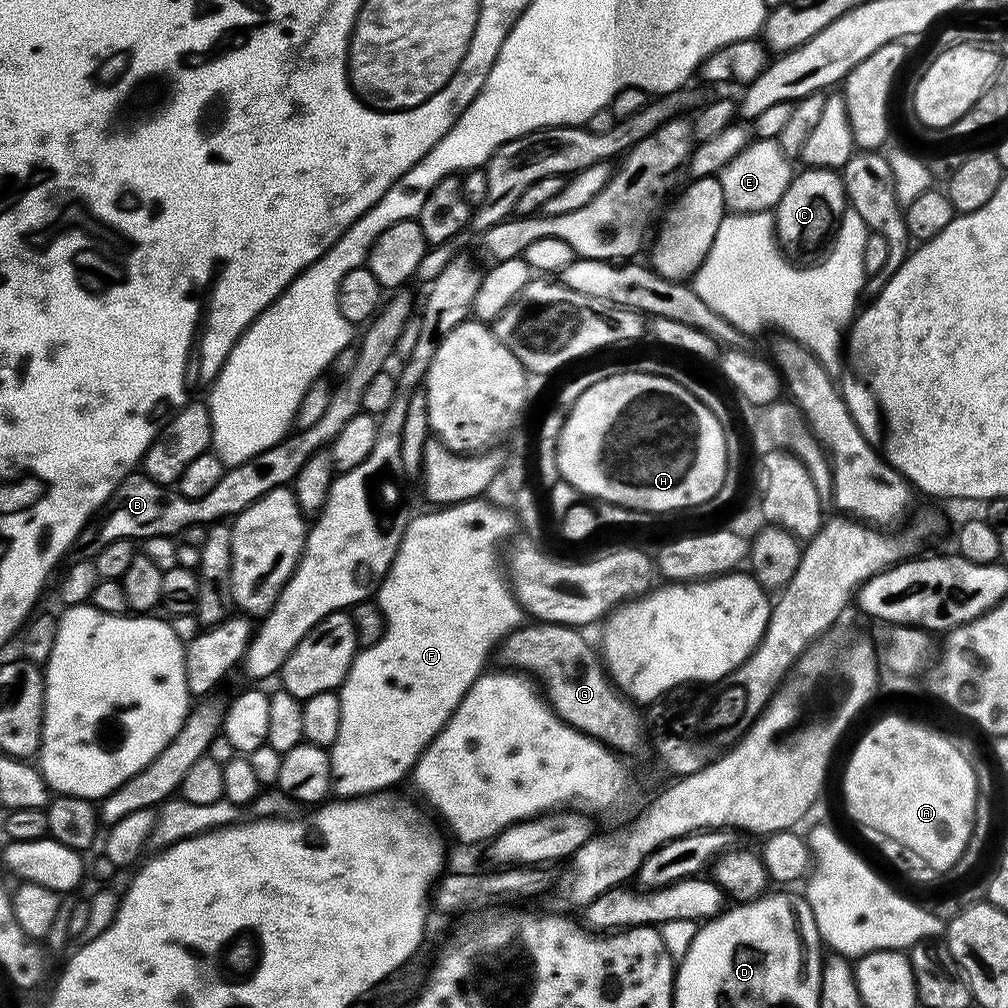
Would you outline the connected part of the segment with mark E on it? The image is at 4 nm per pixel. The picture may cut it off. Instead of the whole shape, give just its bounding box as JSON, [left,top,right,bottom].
[718,139,794,214]

